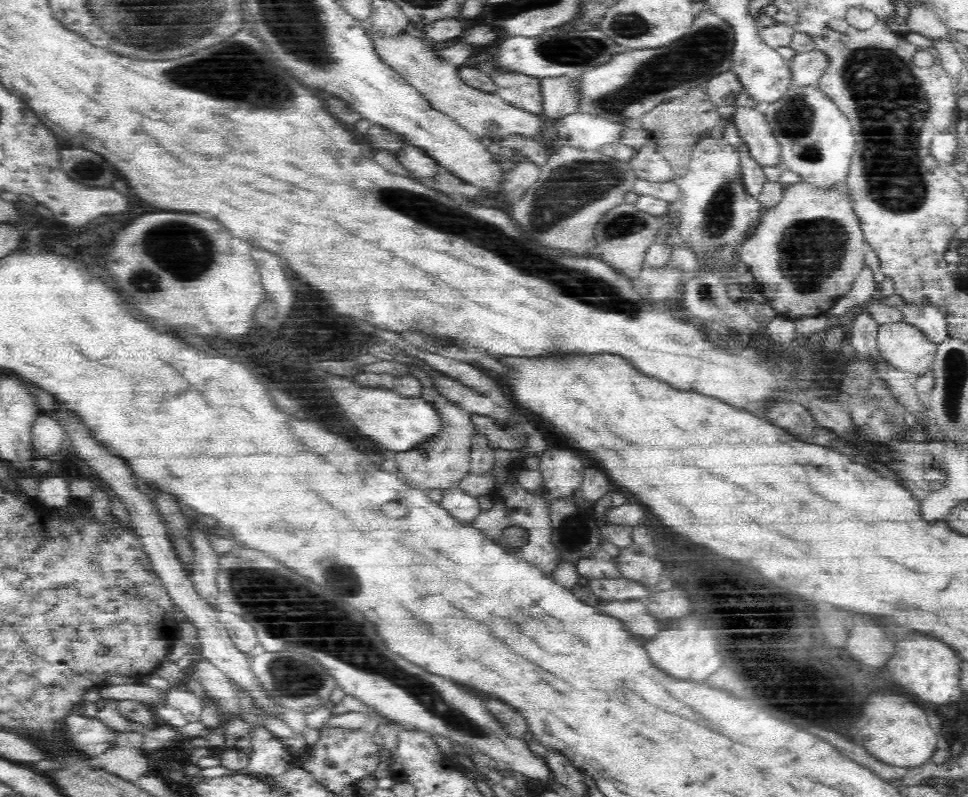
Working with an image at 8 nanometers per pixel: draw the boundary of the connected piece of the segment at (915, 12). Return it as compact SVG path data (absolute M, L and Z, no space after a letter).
M912 4L909 6L907 22L909 32L917 32L932 40L948 38L948 27L941 22L932 8L926 5Z

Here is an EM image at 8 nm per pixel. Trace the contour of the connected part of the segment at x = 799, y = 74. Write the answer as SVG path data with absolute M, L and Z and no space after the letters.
M814 48L798 53L790 60L793 79L798 83L816 82L830 66L830 57L822 49Z

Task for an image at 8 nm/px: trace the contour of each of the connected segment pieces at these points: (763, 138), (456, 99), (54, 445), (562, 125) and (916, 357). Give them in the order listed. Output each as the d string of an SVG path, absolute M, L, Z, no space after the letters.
M750 106L737 108L732 115L738 134L744 137L750 146L752 157L764 166L780 166L782 164L782 146L772 132L762 113L762 108L752 109Z
M370 17L362 21L366 36L374 45L375 51L388 65L394 67L408 83L416 87L422 95L440 111L456 117L464 127L472 130L477 136L492 137L500 140L508 134L524 134L538 138L542 125L537 116L512 106L499 94L481 91L468 84L460 75L462 64L456 64L443 57L443 50L448 43L435 40L426 40L412 36L406 29L397 33L387 33L376 27Z
M42 413L36 420L31 430L32 438L38 436L38 448L34 448L34 452L38 452L40 456L48 456L48 454L58 454L64 448L64 440L66 438L60 423L49 414Z
M582 110L558 119L556 126L560 141L564 145L583 149L600 149L605 144L620 139L626 130L624 120L616 121Z
M904 318L879 324L876 345L889 365L919 375L932 366L939 348L923 328Z

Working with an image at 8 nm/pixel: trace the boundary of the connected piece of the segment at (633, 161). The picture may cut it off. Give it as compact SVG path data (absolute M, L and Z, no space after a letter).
M649 140L630 159L630 164L636 176L646 182L668 182L677 178L674 168Z

